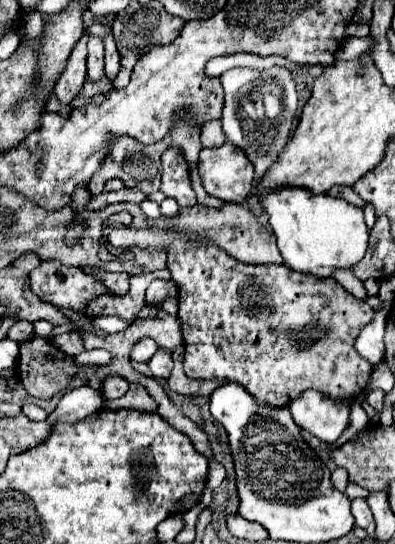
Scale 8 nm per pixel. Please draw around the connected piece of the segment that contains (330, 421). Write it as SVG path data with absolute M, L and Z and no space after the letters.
M309 390L293 400L289 410L299 428L311 432L321 442L333 444L349 426L351 404L335 402L317 390Z

